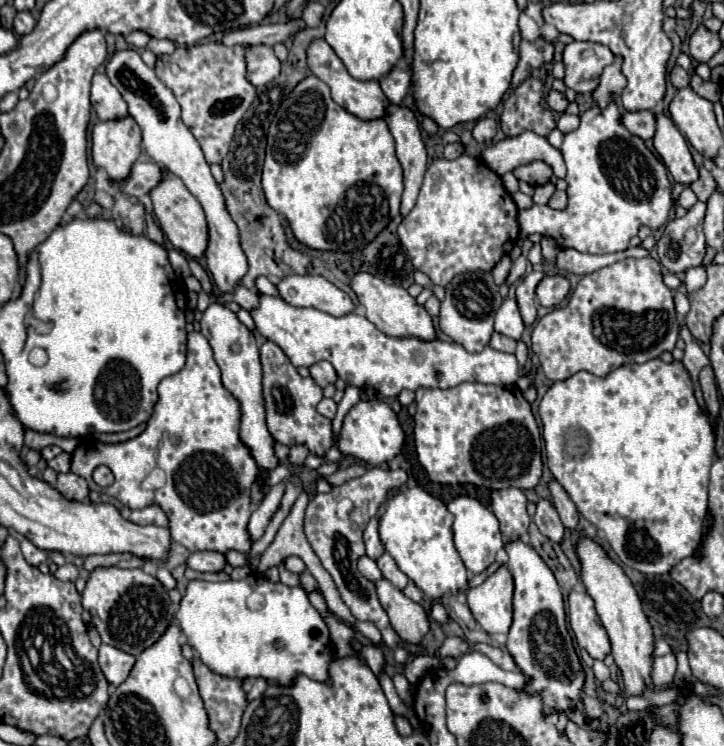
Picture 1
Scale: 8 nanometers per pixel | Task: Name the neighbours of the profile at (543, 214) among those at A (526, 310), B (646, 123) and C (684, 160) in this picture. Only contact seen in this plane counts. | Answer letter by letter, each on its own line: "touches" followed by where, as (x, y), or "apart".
A: apart
B: touches (627, 128)
C: touches (664, 164)

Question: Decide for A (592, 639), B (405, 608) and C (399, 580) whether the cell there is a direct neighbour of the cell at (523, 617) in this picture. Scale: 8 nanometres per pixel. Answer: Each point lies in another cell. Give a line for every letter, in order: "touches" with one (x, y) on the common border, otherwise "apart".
A: touches (567, 624)
B: apart
C: apart

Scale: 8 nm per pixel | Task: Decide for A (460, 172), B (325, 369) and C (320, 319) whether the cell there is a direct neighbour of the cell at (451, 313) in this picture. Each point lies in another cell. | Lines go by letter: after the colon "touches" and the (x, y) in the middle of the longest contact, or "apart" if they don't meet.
A: touches (466, 271)
B: apart
C: touches (466, 349)

